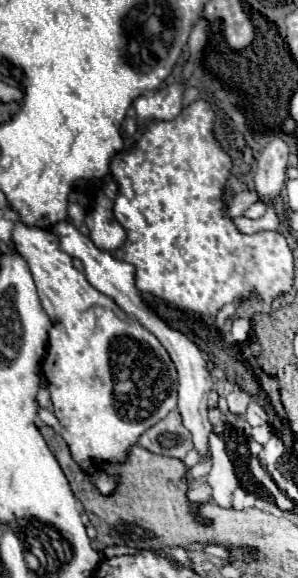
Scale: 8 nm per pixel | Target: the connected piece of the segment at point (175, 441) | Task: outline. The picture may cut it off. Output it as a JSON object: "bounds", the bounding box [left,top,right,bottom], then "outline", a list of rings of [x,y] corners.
{"bounds":[138,409,192,459],"outline":[[[174,409],[156,425],[146,429],[138,439],[138,445],[158,455],[184,459],[184,455],[192,449],[192,437],[184,429],[180,413]]]}

